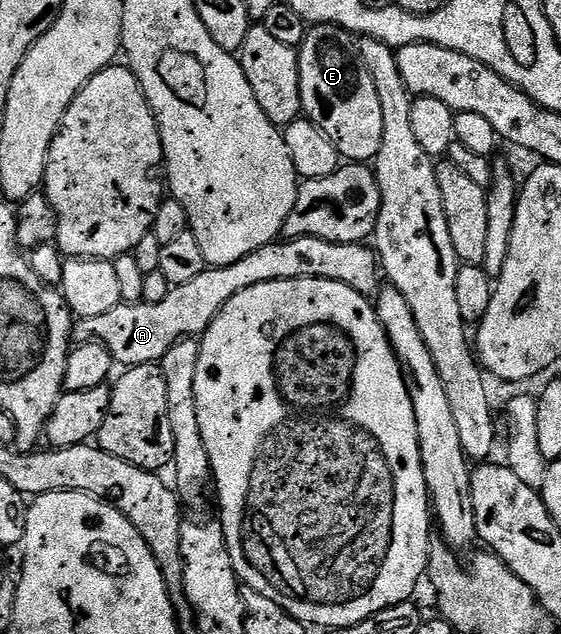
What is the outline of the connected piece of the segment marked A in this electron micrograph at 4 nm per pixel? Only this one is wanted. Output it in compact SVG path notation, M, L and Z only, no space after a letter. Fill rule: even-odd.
M302 236L296 240L280 238L273 244L261 246L261 250L253 250L253 254L245 254L241 262L220 268L207 267L201 274L197 274L197 278L171 287L165 299L156 304L121 302L113 306L113 310L97 314L97 318L76 319L73 324L73 340L75 344L94 341L105 345L112 361L116 365L123 364L119 366L124 369L159 364L165 354L177 346L177 342L202 337L213 318L221 314L225 302L233 298L233 294L241 294L241 290L249 290L249 286L257 286L261 282L297 278L341 282L368 298L378 297L381 291L381 265L374 247L366 243L325 242L325 238L312 236Z

